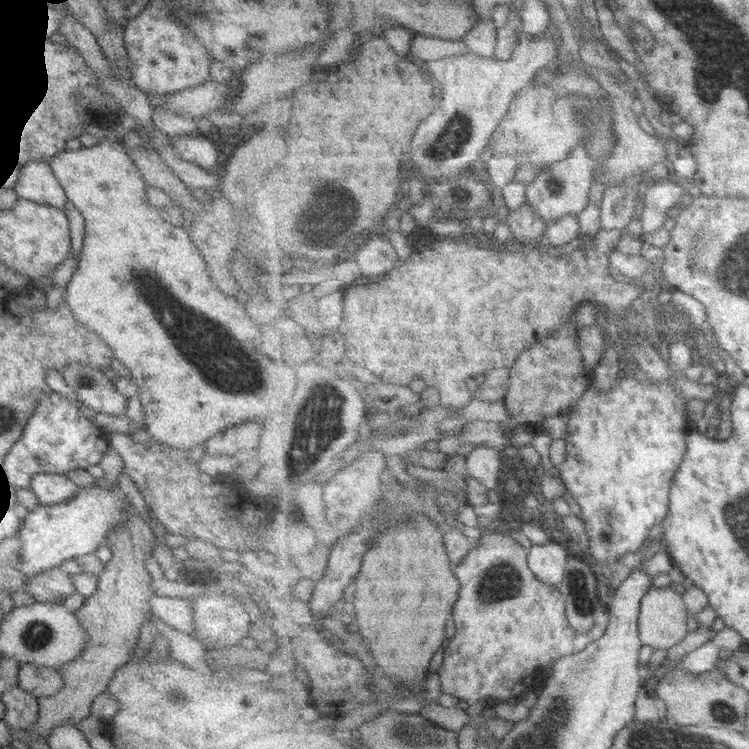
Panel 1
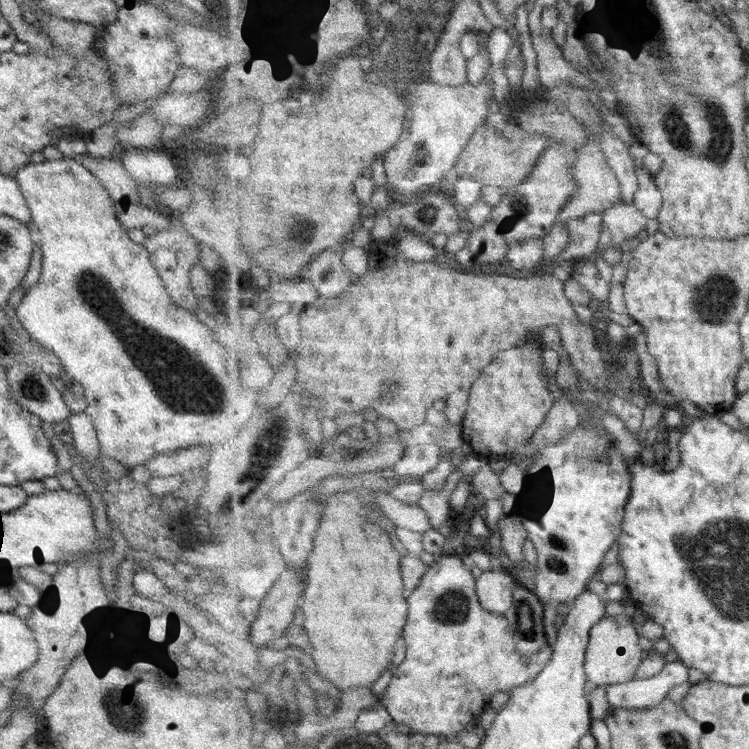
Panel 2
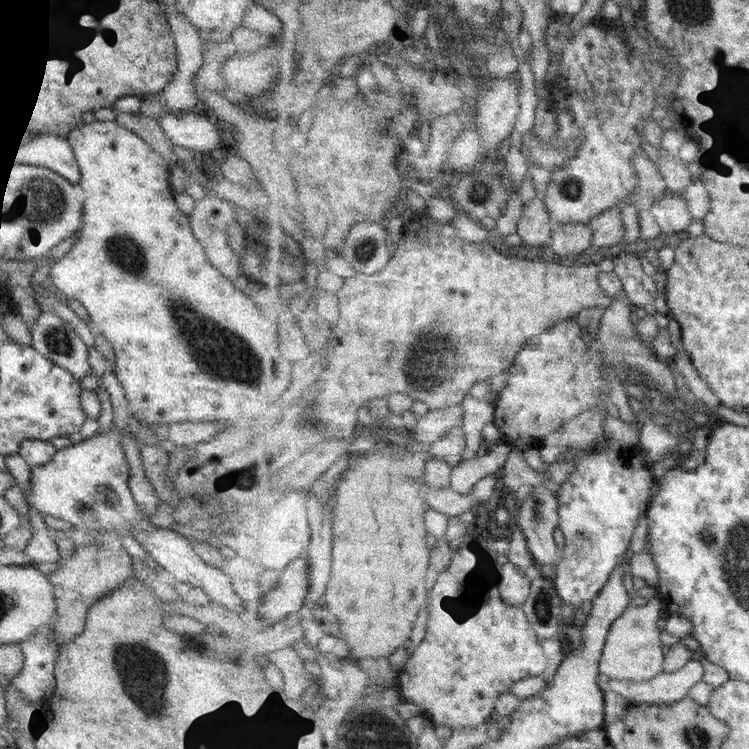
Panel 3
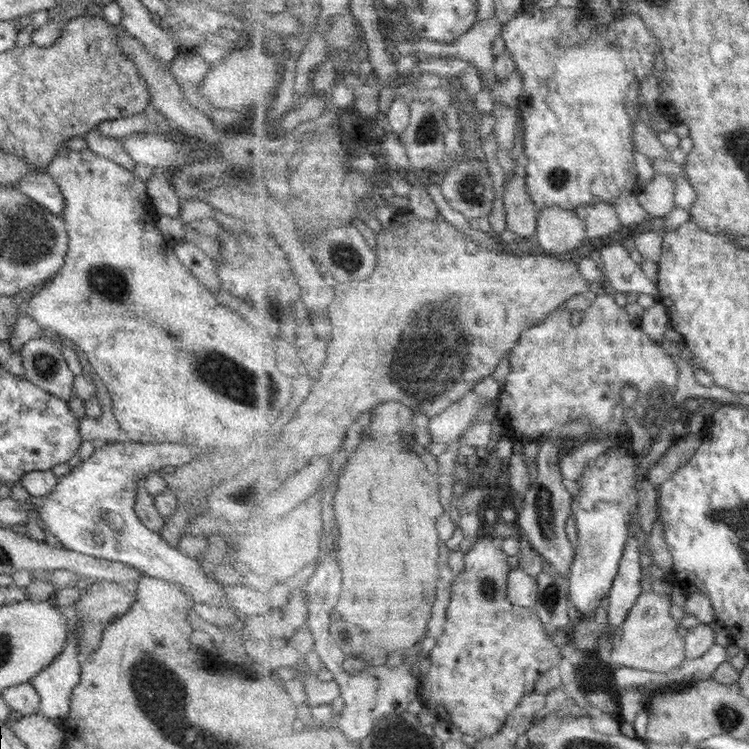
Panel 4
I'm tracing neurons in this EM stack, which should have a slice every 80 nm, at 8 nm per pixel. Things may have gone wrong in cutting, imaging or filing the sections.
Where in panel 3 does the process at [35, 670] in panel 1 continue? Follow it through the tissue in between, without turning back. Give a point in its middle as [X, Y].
[6, 660]

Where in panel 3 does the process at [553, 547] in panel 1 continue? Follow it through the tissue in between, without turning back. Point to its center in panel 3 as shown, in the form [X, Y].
[516, 587]

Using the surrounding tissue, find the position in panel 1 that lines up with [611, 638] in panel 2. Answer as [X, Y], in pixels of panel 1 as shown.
[664, 608]

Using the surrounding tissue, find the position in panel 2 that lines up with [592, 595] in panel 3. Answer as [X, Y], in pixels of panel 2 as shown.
[572, 604]

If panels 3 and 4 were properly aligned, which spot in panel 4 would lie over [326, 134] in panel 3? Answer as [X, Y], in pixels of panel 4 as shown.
[303, 145]

